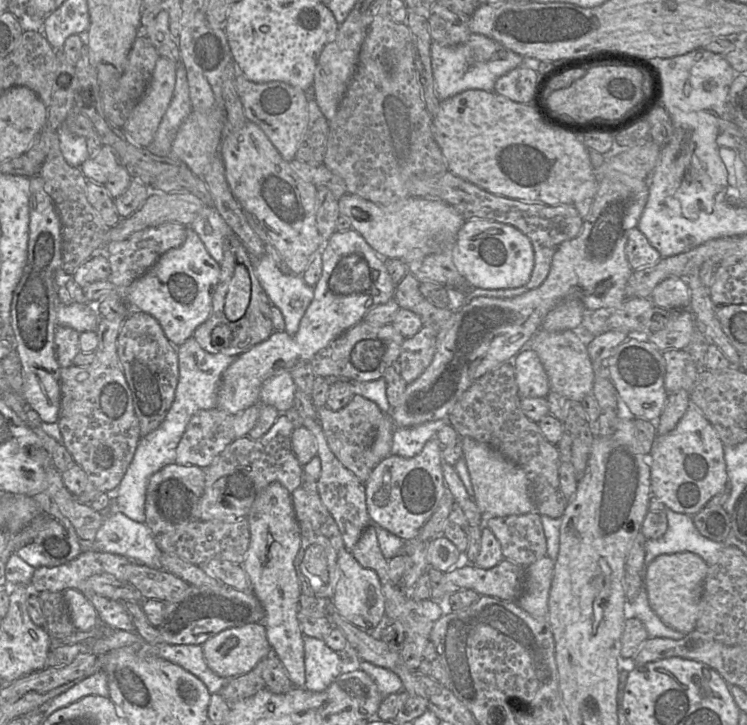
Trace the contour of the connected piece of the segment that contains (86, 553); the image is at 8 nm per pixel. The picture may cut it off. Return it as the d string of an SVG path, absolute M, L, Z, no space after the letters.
M84 550L77 558L62 565L35 568L31 585L35 593L77 589L81 582L96 574L111 574L122 580L122 566L132 562L124 556L97 550Z

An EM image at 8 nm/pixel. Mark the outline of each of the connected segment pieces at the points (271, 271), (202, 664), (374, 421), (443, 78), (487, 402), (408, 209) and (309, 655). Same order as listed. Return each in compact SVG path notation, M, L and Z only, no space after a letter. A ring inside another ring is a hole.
M267 253L258 259L252 258L252 266L271 304L277 306L282 313L285 323L285 332L290 336L295 335L299 329L302 317L313 300L314 287L307 285L302 275L282 273L272 257Z
M143 643L140 646L132 647L138 648L139 654L157 656L178 664L199 678L211 694L218 693L230 679L219 676L209 668L203 656L201 645L164 643L151 645Z
M355 394L342 409L333 411L327 406L317 409L317 420L321 424L326 441L337 460L360 482L366 483L372 471L365 462L365 453L371 447L384 413L371 400Z
M471 34L469 39L456 46L443 46L431 43L431 68L435 92L439 101L444 101L456 94L470 89L494 91L498 78L522 65L538 71L538 59L522 57L493 39L480 34Z
M508 361L474 381L447 418L460 437L469 437L491 446L525 472L536 511L540 515L561 518L567 500L560 488L557 446L548 442L537 423L526 417L521 410L514 365L514 361Z
M347 192L338 199L338 207L340 214L349 219L351 228L364 238L377 255L398 258L404 262L440 253L451 243L455 244L456 236L465 222L465 219L447 203L427 197L409 196L389 205L380 205Z
M306 636L304 643L305 685L312 692L325 690L342 672L340 654L328 647L324 640Z

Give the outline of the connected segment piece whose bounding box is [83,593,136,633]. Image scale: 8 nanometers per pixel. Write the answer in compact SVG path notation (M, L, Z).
M83 593L98 613L100 624L109 628L135 632L133 625L124 605L117 600L108 599L95 593Z

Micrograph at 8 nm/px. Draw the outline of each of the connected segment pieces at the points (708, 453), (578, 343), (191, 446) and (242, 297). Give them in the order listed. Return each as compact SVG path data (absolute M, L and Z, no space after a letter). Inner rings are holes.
M691 405L675 428L665 435L656 435L649 453L651 494L674 512L693 516L728 484L724 444L707 418Z
M540 328L532 337L531 349L534 350L548 376L550 391L554 391L567 400L581 402L592 393L594 369L587 353L587 345L579 334L580 328L562 332L548 332Z
M219 409L200 410L186 426L175 463L207 468L234 439L233 415Z
M236 264L225 298L224 313L229 321L240 319L250 303L251 281L247 269Z

